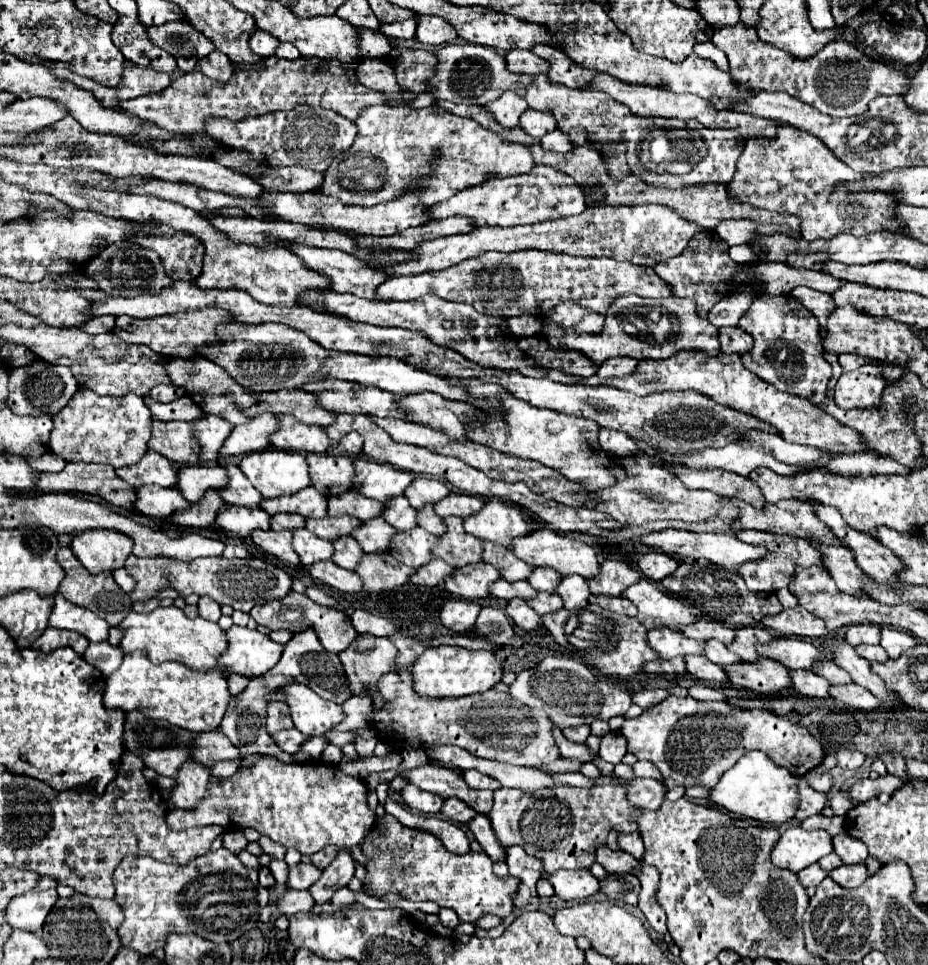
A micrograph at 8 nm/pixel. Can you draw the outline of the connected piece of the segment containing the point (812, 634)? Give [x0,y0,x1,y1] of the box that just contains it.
[762,606,826,638]

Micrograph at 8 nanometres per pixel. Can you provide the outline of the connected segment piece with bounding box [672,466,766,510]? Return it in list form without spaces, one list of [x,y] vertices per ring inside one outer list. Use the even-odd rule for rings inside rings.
[[[672,466],[674,474],[688,490],[712,490],[724,498],[738,498],[754,508],[764,508],[762,490],[750,480],[726,470],[686,470],[686,466]]]

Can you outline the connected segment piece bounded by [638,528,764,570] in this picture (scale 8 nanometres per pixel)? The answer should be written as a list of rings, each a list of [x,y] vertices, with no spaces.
[[[668,528],[668,530],[662,530],[662,532],[644,534],[644,536],[638,538],[638,542],[642,542],[644,546],[650,546],[650,548],[658,548],[664,554],[680,554],[680,556],[686,556],[686,558],[692,558],[692,560],[704,558],[706,562],[722,566],[726,570],[736,570],[740,564],[744,564],[748,560],[758,560],[758,558],[764,556],[762,546],[750,546],[750,544],[740,542],[738,538],[732,538],[732,536],[726,536],[726,534],[712,534],[712,532],[700,532],[698,534],[698,532]]]

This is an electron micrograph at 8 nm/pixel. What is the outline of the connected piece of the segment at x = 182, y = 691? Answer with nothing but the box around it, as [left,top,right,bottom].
[104,650,230,732]

